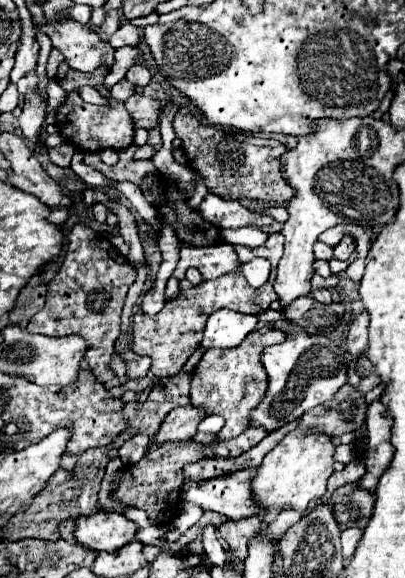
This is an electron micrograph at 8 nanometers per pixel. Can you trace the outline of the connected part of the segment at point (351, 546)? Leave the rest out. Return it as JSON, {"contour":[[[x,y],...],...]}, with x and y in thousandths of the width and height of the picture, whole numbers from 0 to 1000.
{"contour":[[[867,912],[842,922],[844,958],[852,971],[862,971],[891,934],[896,919],[889,913]]]}

